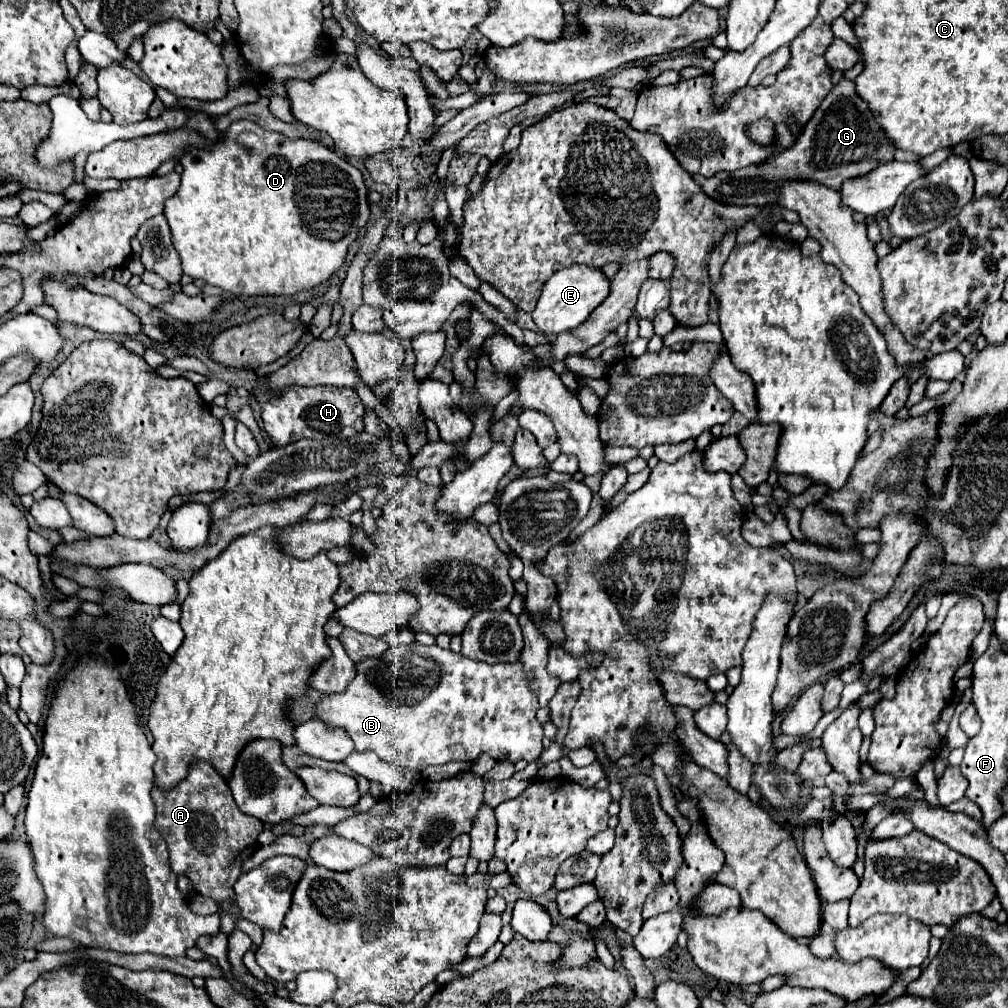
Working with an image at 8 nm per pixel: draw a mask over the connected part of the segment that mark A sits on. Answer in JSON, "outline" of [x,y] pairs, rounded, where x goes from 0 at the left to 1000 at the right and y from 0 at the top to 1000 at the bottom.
{"outline":[[[194,756],[187,772],[183,772],[169,786],[153,782],[151,794],[155,798],[155,823],[167,835],[171,865],[177,869],[185,869],[196,887],[206,889],[214,895],[230,895],[232,893],[230,879],[240,867],[240,855],[246,853],[256,843],[256,827],[262,823],[262,817],[236,804],[228,788],[226,776],[206,756]]]}

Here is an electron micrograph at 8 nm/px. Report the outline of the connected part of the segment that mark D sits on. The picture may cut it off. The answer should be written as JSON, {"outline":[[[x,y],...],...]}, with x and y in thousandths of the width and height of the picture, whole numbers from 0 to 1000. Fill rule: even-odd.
{"outline":[[[248,119],[232,121],[210,147],[187,149],[179,157],[179,163],[183,167],[181,183],[179,183],[177,190],[171,196],[167,196],[167,200],[163,200],[163,214],[169,222],[171,242],[173,242],[175,250],[179,252],[181,268],[183,268],[183,272],[187,272],[190,276],[200,276],[208,284],[216,284],[232,294],[290,294],[290,292],[308,288],[308,286],[323,280],[341,262],[347,240],[353,238],[355,228],[359,224],[363,224],[363,220],[367,216],[367,206],[365,206],[365,198],[363,198],[365,187],[361,185],[357,169],[351,167],[343,157],[335,155],[331,149],[327,149],[315,141],[300,139],[300,137],[284,137],[282,133],[262,129],[260,125],[256,125]]]}

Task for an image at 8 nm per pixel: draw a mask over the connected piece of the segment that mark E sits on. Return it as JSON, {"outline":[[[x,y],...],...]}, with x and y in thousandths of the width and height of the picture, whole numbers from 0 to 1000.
{"outline":[[[585,264],[560,266],[556,270],[552,270],[540,282],[532,308],[528,310],[528,317],[532,319],[532,323],[538,331],[556,331],[556,329],[567,327],[573,321],[581,319],[585,310],[599,300],[603,290],[605,290],[603,276],[593,266],[585,266]]]}

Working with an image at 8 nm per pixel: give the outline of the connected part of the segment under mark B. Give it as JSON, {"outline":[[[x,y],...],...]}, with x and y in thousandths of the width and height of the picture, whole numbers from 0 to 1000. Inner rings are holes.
{"outline":[[[415,637],[399,643],[385,643],[379,653],[363,653],[353,659],[353,673],[337,688],[319,692],[313,700],[313,712],[327,720],[345,724],[351,744],[367,744],[383,756],[391,756],[405,764],[421,764],[423,760],[442,758],[448,754],[470,756],[474,750],[484,748],[490,754],[504,756],[530,756],[538,748],[538,718],[532,712],[534,692],[524,683],[526,675],[518,667],[516,655],[510,659],[484,661],[440,645],[437,641],[419,641]]]}

